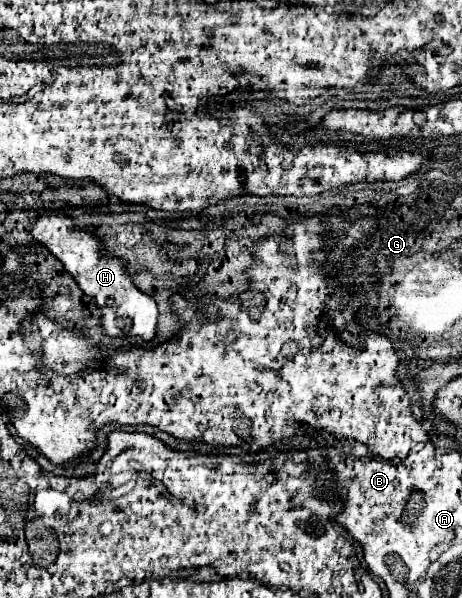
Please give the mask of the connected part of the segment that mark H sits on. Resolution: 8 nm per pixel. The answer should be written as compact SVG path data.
M40 212L38 220L32 224L32 236L44 244L72 274L78 282L80 290L94 298L94 304L100 308L100 326L102 332L110 338L128 336L134 326L134 336L144 342L154 342L156 338L156 324L158 324L158 308L156 302L140 292L132 280L126 264L116 256L102 256L100 240L90 232L80 232L74 228L72 220L64 216L64 212Z

